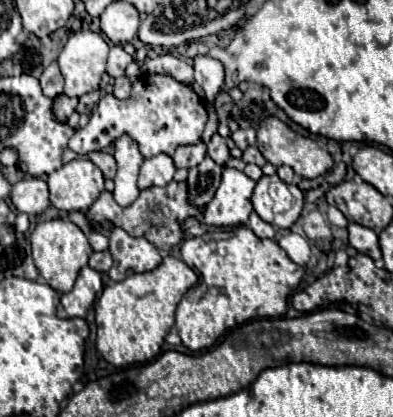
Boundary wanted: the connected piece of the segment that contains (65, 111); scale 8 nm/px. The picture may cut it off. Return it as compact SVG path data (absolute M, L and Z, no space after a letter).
M58 95L58 97L54 99L54 115L56 115L56 119L58 119L58 121L66 121L66 119L74 113L76 103L78 103L78 99L74 99L74 97Z

